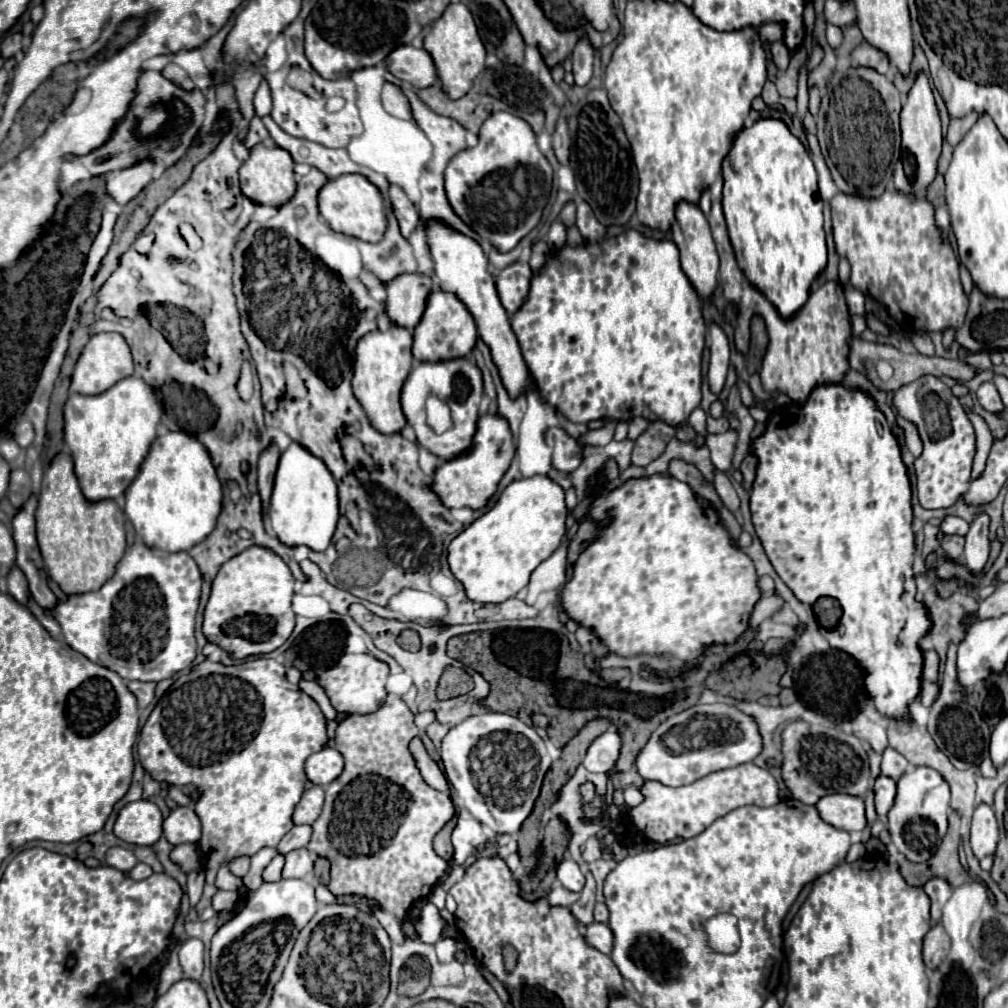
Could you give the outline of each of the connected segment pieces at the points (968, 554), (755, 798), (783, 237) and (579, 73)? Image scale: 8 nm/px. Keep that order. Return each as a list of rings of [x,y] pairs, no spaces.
[[[978,515],[970,523],[970,531],[966,535],[966,549],[964,549],[964,563],[972,575],[980,575],[990,553],[990,539],[988,539],[988,515]]]
[[[742,763],[732,769],[724,769],[718,773],[710,773],[700,781],[694,781],[692,785],[684,787],[666,787],[658,785],[654,781],[646,781],[642,787],[642,795],[646,797],[642,805],[628,811],[628,841],[634,843],[636,839],[652,839],[658,843],[672,841],[676,837],[696,837],[706,827],[710,827],[718,817],[724,817],[732,809],[744,807],[744,805],[758,805],[758,807],[770,807],[776,805],[778,799],[778,783],[776,779],[766,771],[756,767],[754,763]]]
[[[758,119],[750,129],[742,129],[734,137],[732,151],[722,163],[724,191],[722,207],[728,225],[728,235],[740,269],[748,281],[766,293],[782,317],[792,317],[810,293],[812,281],[826,267],[826,231],[822,215],[822,199],[818,193],[818,175],[808,149],[780,119]]]
[[[586,39],[578,41],[576,49],[574,49],[574,57],[572,57],[572,65],[574,65],[574,81],[578,87],[584,87],[590,77],[592,77],[592,63],[594,63],[594,49],[588,45]]]

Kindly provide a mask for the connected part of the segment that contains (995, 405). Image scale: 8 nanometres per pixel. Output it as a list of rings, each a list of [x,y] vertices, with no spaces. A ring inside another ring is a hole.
[[[982,383],[976,395],[978,395],[980,405],[982,405],[984,409],[988,409],[988,411],[1000,411],[1000,409],[1004,407],[994,383]]]

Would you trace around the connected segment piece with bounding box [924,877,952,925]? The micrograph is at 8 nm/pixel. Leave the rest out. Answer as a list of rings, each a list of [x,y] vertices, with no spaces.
[[[934,877],[930,879],[926,885],[924,885],[924,893],[930,897],[932,901],[932,907],[930,907],[930,915],[932,915],[932,925],[936,925],[940,921],[940,915],[942,915],[942,907],[944,903],[950,899],[952,895],[952,889],[946,881]]]

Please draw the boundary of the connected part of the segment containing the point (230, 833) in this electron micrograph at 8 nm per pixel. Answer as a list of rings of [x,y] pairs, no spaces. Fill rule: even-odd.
[[[258,657],[258,659],[248,659],[248,661],[242,661],[238,665],[222,665],[222,663],[212,663],[210,659],[198,663],[188,675],[180,675],[172,687],[166,691],[166,695],[156,703],[154,711],[150,713],[148,721],[144,723],[142,731],[140,731],[140,741],[138,741],[138,757],[140,757],[140,763],[144,767],[144,771],[158,783],[168,783],[168,785],[176,785],[176,787],[182,787],[182,785],[194,785],[200,793],[200,799],[198,803],[194,805],[194,811],[202,823],[202,839],[198,843],[200,851],[202,851],[202,863],[204,863],[204,869],[206,869],[206,883],[214,883],[216,879],[216,871],[218,867],[230,863],[232,859],[240,857],[240,855],[248,855],[252,857],[254,853],[258,853],[262,847],[276,847],[278,841],[294,827],[292,823],[292,811],[296,807],[296,803],[300,801],[302,797],[302,791],[306,787],[306,773],[304,773],[304,761],[320,751],[324,745],[326,745],[328,737],[326,737],[326,719],[318,707],[318,703],[306,695],[302,689],[298,689],[296,685],[288,683],[286,681],[286,667],[274,659],[266,659],[266,657]]]

